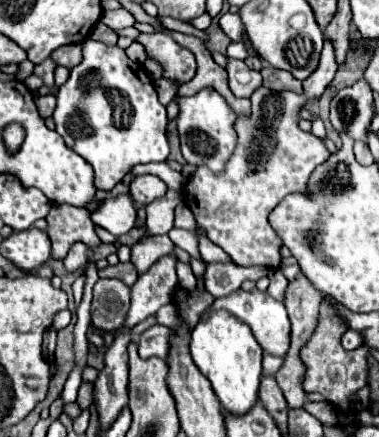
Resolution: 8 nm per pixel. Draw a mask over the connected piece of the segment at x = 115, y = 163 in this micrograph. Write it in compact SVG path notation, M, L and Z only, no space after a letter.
M86 40L84 60L70 70L70 78L58 90L56 100L56 110L52 116L56 122L56 132L64 138L70 150L80 154L92 166L96 190L110 192L136 164L164 162L170 154L170 146L166 140L166 108L158 102L154 84L142 64L132 62L118 46L106 46L96 40Z

